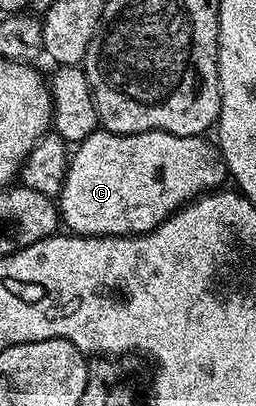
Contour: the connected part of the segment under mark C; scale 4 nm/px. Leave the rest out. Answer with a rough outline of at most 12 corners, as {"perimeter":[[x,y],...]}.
{"perimeter":[[96,131],[73,150],[60,221],[147,233],[219,188],[205,136]]}

